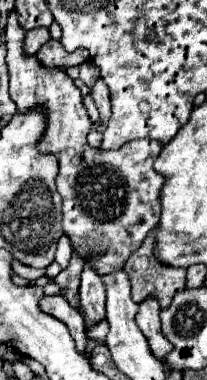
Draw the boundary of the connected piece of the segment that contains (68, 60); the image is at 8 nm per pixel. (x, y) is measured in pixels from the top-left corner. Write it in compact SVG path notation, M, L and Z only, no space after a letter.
M48 40L36 52L36 58L46 68L68 70L70 66L80 66L82 62L86 62L88 60L88 52L84 52L84 50L80 50L80 52L66 52L58 40Z

